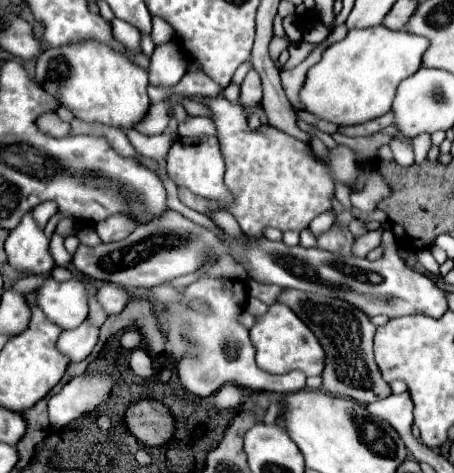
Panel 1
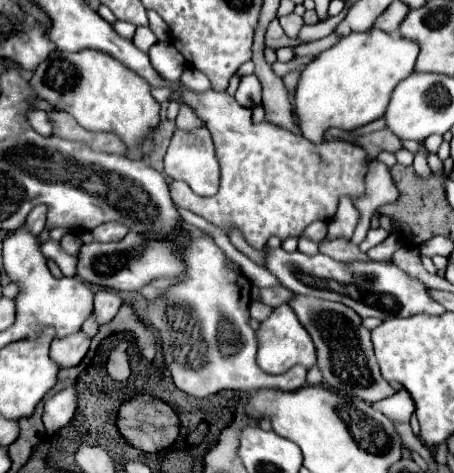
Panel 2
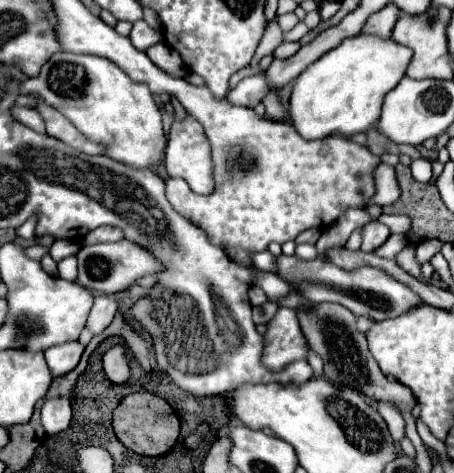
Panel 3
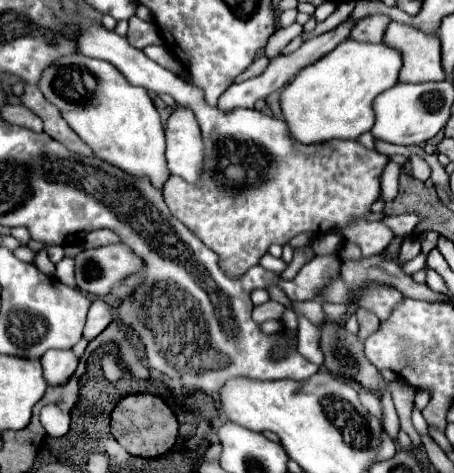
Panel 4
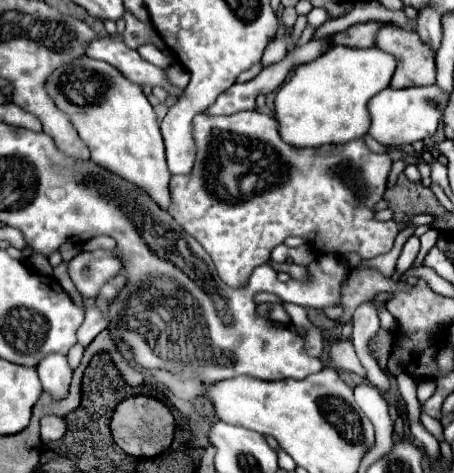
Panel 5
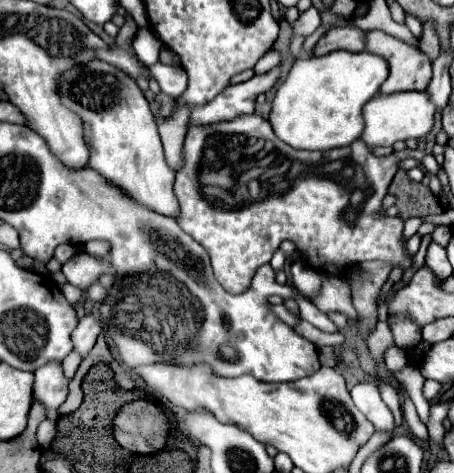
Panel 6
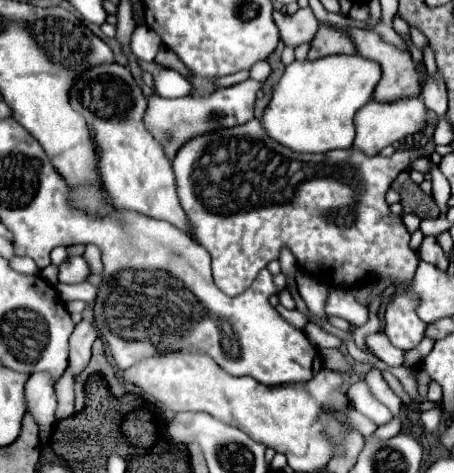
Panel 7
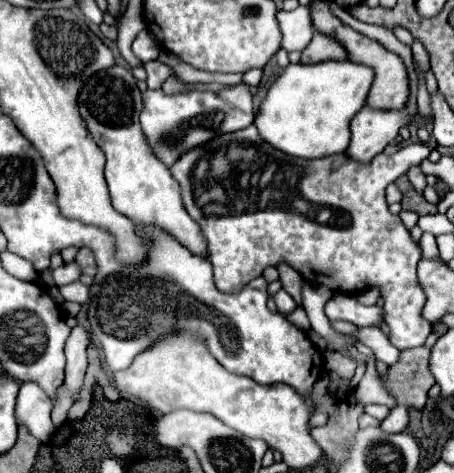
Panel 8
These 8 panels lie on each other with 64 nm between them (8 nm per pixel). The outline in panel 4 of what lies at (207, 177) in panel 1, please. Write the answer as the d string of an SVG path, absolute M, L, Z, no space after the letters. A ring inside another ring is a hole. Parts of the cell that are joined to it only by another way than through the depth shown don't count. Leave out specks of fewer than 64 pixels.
M176 106L166 122L166 160L170 174L196 184L200 178L200 160L204 144L194 112L188 106Z

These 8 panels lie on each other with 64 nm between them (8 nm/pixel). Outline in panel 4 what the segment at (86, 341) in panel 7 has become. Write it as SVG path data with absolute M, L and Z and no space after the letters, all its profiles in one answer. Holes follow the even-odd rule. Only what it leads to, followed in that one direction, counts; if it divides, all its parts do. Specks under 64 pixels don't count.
M94 300L88 310L88 318L86 318L86 326L84 326L82 336L86 340L94 340L110 322L112 322L112 314L110 314L108 304L102 300Z

